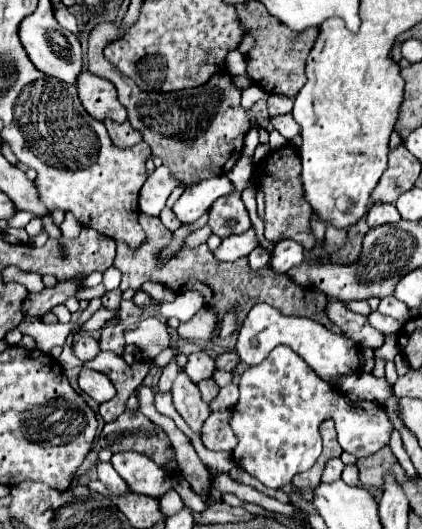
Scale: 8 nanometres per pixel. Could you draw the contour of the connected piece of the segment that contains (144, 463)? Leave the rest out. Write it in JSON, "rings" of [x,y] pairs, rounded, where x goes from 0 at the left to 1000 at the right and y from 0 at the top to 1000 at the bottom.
{"rings":[[[329,854],[268,858],[263,877],[282,892],[282,900],[301,911],[301,919],[325,934],[382,941],[391,930],[405,926],[405,904],[377,881],[367,881],[367,873],[344,858]]]}

